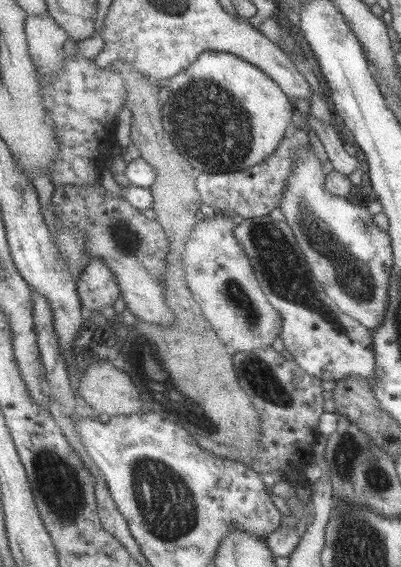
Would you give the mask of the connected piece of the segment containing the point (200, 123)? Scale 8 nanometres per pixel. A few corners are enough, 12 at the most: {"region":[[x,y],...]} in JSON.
{"region":[[200,53],[164,83],[197,172],[275,152],[293,104],[258,67]]}

